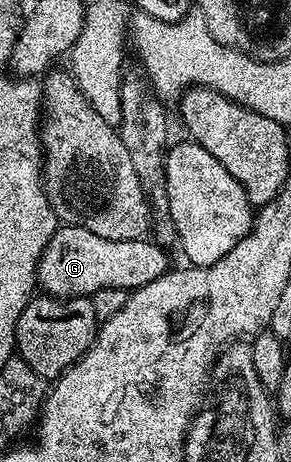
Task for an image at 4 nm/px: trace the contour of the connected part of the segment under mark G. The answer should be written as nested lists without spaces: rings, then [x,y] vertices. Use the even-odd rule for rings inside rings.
[[[60,225],[49,240],[39,261],[38,285],[52,298],[86,298],[101,288],[121,288],[128,292],[157,280],[167,273],[168,251],[154,240],[105,240],[89,228]]]

